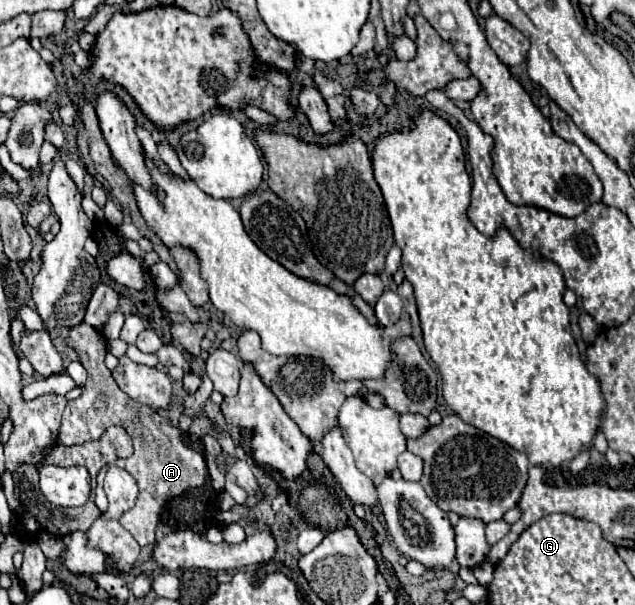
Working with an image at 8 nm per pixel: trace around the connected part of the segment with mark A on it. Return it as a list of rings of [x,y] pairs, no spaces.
[[[81,323],[71,329],[67,343],[79,353],[81,363],[85,365],[89,377],[83,385],[83,393],[79,399],[69,401],[67,409],[61,419],[57,445],[79,445],[85,441],[95,441],[101,437],[101,433],[111,425],[121,425],[129,437],[133,439],[135,453],[129,459],[123,459],[123,469],[127,469],[139,483],[139,499],[137,505],[121,515],[121,525],[135,537],[135,541],[141,547],[155,545],[155,531],[159,523],[159,515],[163,511],[163,505],[175,497],[181,495],[187,487],[199,487],[205,481],[205,457],[191,447],[185,447],[187,435],[173,425],[167,423],[159,413],[153,413],[147,405],[137,405],[137,401],[129,399],[115,383],[111,371],[105,367],[103,357],[107,353],[105,337],[95,331],[91,325]]]

